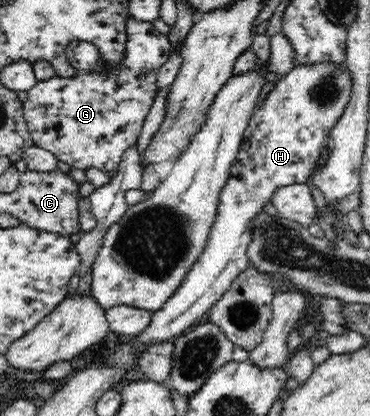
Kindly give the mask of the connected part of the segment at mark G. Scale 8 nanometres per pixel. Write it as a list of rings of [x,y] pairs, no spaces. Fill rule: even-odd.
[[[130,16],[126,19],[126,34],[125,52],[116,61],[106,59],[92,42],[71,42],[68,58],[76,74],[37,81],[27,91],[27,98],[23,102],[23,115],[31,132],[33,145],[50,151],[58,161],[65,162],[72,169],[85,172],[89,168],[98,168],[100,172],[116,170],[126,149],[136,146],[142,134],[142,125],[154,104],[159,90],[158,72],[169,59],[171,42],[167,35],[157,31],[151,22],[138,22]]]

